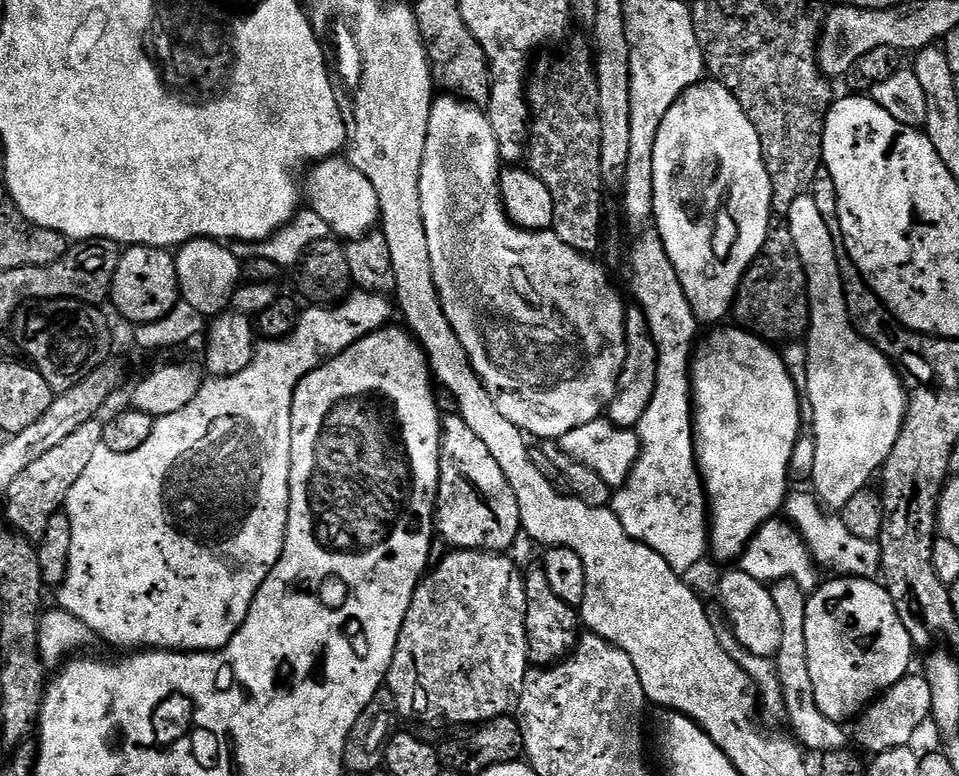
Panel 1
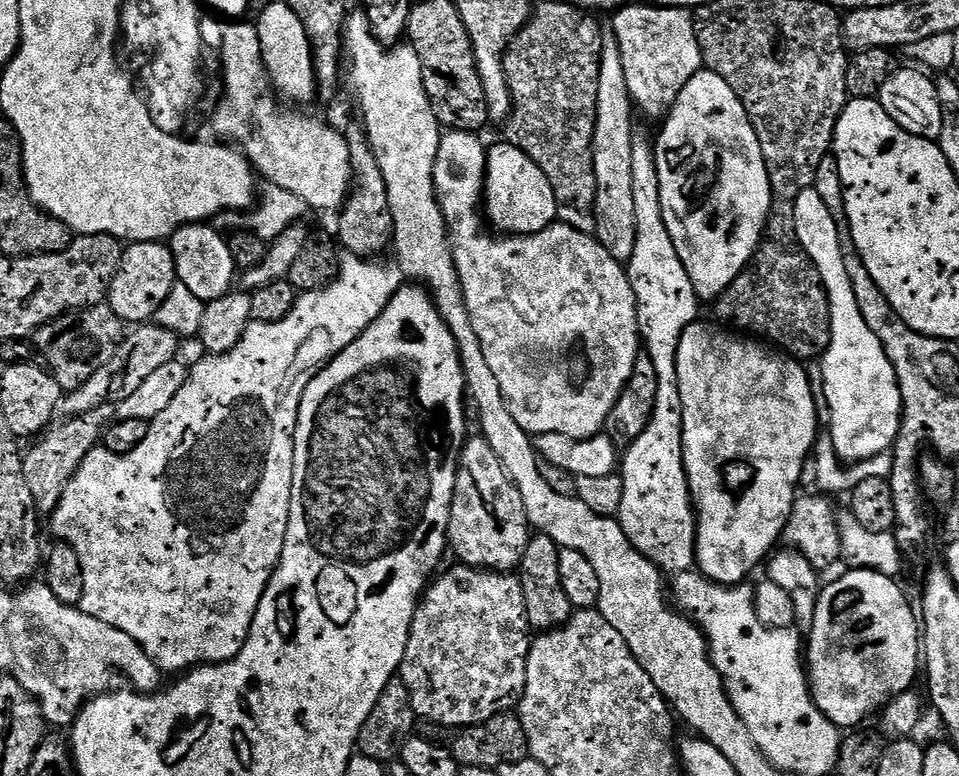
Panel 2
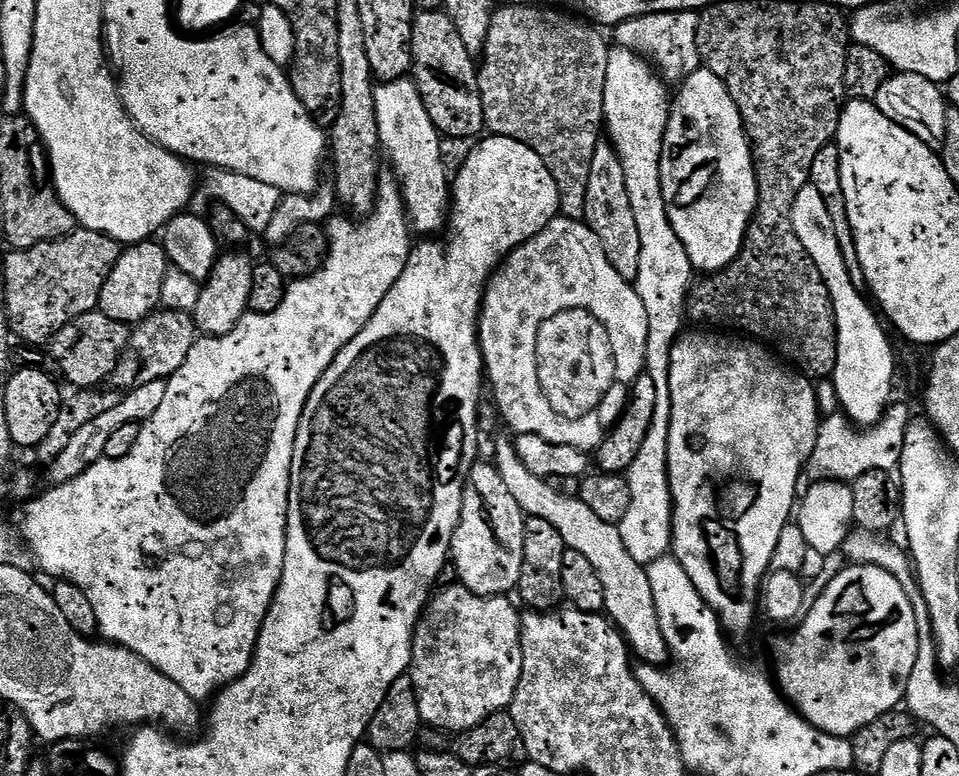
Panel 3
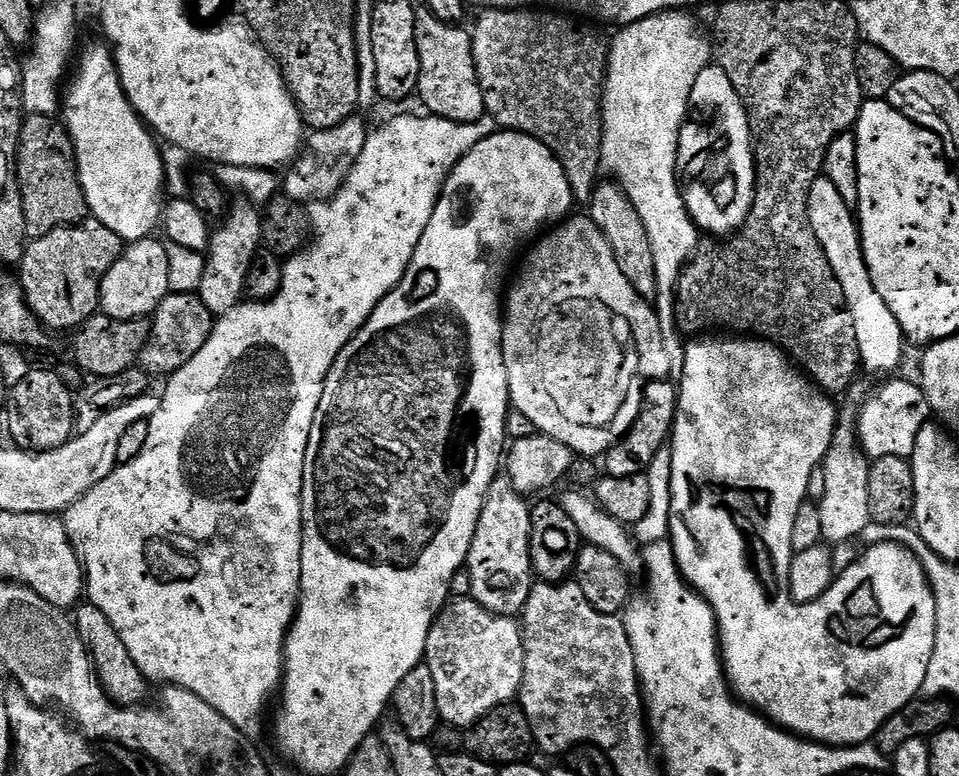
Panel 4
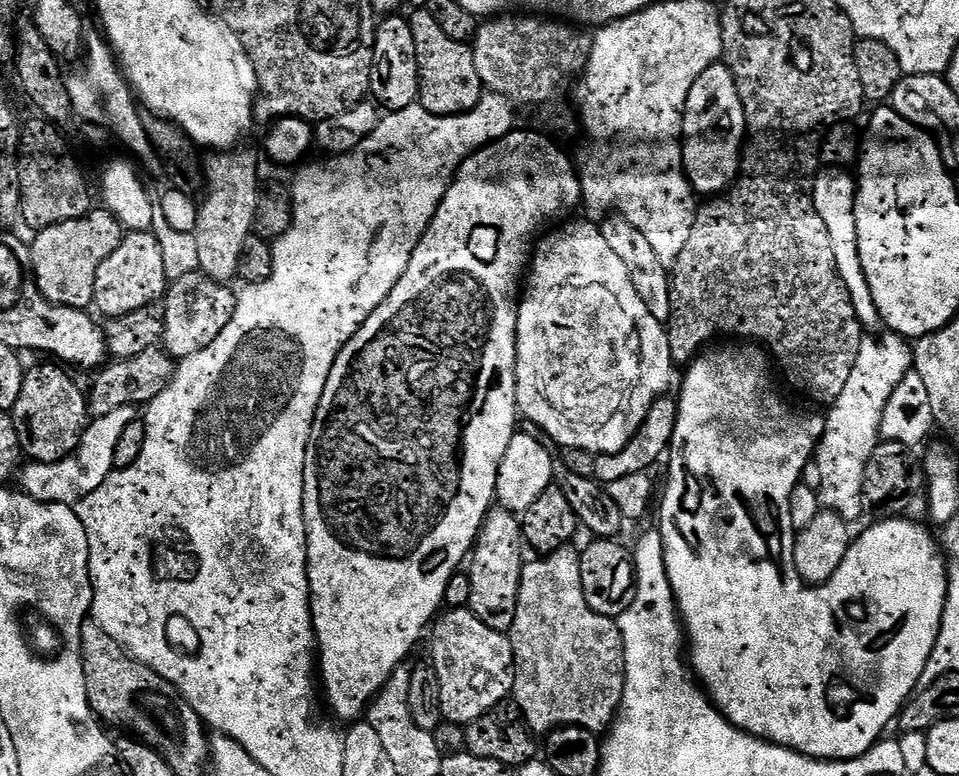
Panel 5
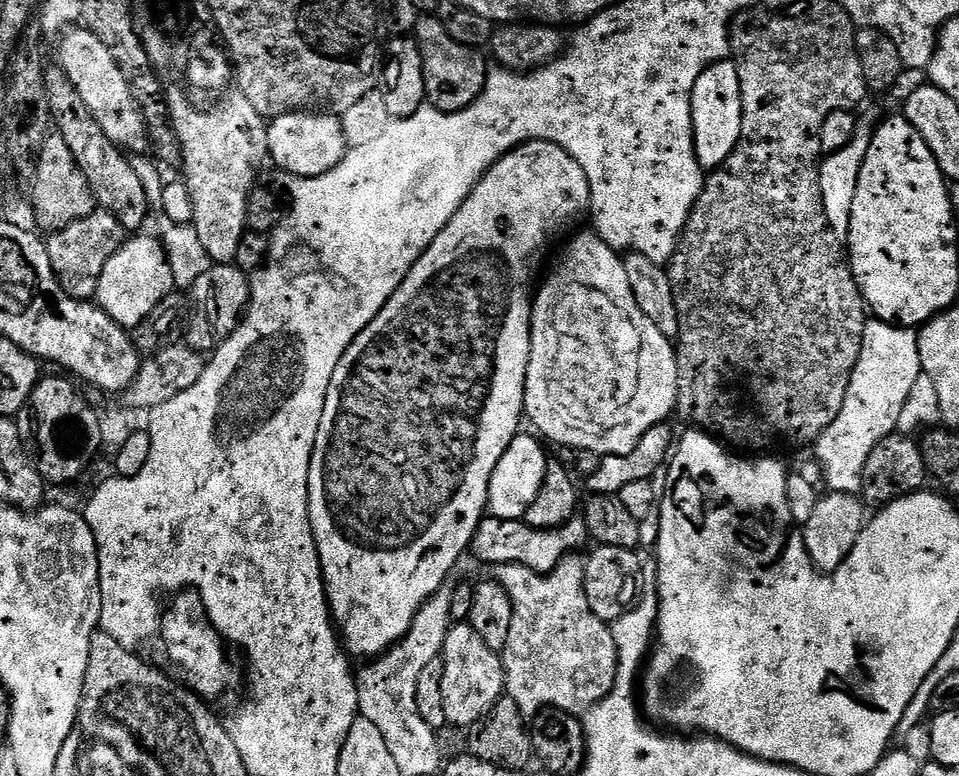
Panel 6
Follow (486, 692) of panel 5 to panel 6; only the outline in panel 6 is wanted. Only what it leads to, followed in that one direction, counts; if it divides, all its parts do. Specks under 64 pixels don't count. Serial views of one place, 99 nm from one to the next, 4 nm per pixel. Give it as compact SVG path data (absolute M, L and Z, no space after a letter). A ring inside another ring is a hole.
M467 622L453 623L446 634L442 653L442 698L446 702L446 718L449 724L468 728L482 718L505 695L504 661L500 652L490 650L482 642L482 634Z

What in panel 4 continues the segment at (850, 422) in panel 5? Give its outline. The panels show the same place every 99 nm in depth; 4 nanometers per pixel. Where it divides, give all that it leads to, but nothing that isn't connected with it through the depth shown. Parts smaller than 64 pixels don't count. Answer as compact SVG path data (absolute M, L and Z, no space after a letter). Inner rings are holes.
M841 423L832 438L832 447L822 458L822 465L826 474L826 490L818 501L820 509L820 534L829 545L840 544L843 540L852 540L864 527L869 527L868 518L868 464L858 447L857 437L854 435L853 425Z

